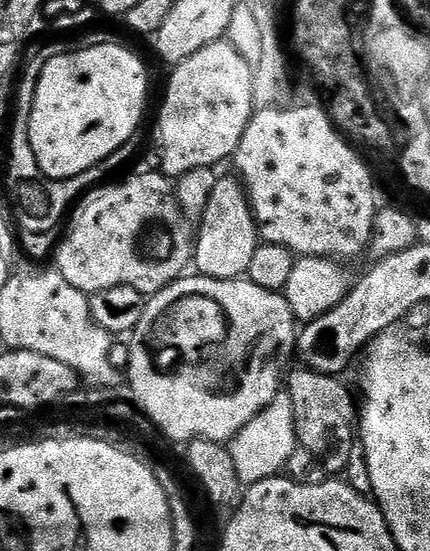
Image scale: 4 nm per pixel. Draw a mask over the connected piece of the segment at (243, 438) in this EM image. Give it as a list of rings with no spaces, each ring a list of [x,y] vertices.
[[[281,390],[270,402],[270,406],[240,430],[228,447],[241,485],[257,484],[260,480],[281,475],[285,471],[284,467],[287,466],[288,459],[298,452],[294,406],[290,402],[288,392]]]

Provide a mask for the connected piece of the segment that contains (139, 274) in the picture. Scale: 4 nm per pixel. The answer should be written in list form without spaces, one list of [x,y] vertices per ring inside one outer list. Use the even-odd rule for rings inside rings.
[[[159,171],[140,172],[121,184],[112,183],[108,182],[85,192],[71,209],[70,219],[67,221],[68,233],[65,236],[63,233],[54,252],[54,268],[74,289],[85,294],[110,290],[110,286],[134,286],[134,290],[145,294],[161,292],[193,267],[193,225],[180,209],[173,181]]]

